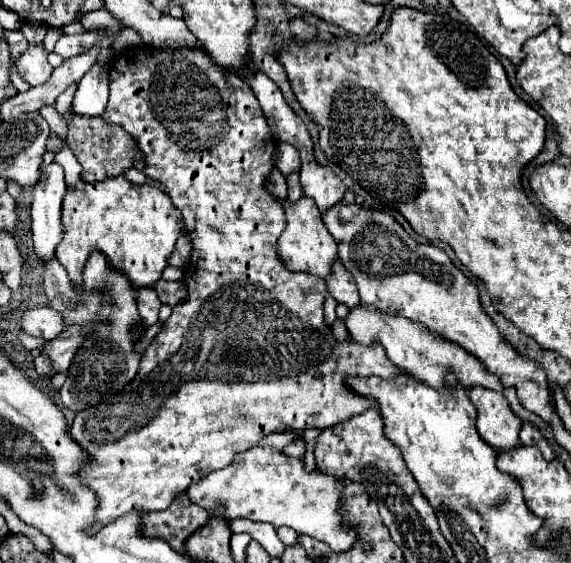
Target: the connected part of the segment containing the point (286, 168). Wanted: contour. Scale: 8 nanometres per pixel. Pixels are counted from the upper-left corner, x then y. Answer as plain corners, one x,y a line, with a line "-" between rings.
277,144
273,158
275,158
277,170
281,170
283,176
289,176
291,172
299,172
299,170
301,170
299,152
297,152
297,148
291,146
291,144

